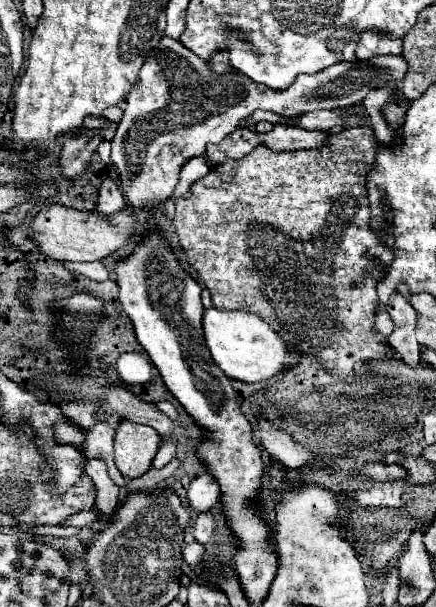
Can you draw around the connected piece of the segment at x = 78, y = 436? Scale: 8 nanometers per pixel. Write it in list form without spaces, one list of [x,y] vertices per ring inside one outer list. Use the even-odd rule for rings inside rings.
[[[56,424],[54,426],[54,438],[58,440],[58,444],[80,444],[84,436],[84,430],[80,430],[78,426],[70,426],[70,424]]]

